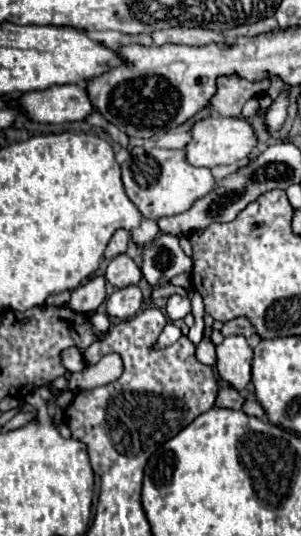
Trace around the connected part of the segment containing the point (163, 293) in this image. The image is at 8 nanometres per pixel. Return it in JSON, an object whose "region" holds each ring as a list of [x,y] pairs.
{"region":[[[168,283],[164,286],[155,287],[152,292],[152,299],[157,299],[160,297],[169,297],[173,294],[179,294],[181,296],[187,297],[188,290]]]}

